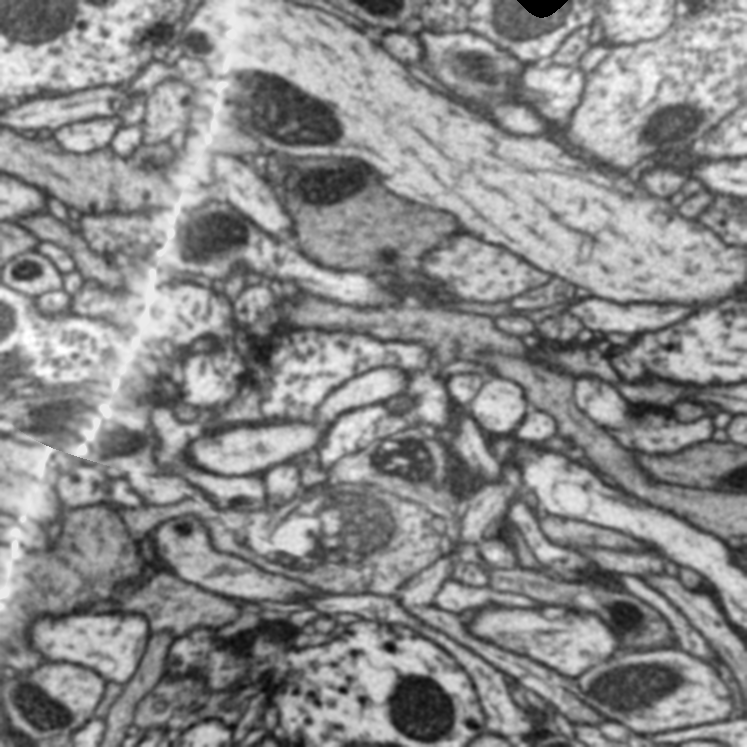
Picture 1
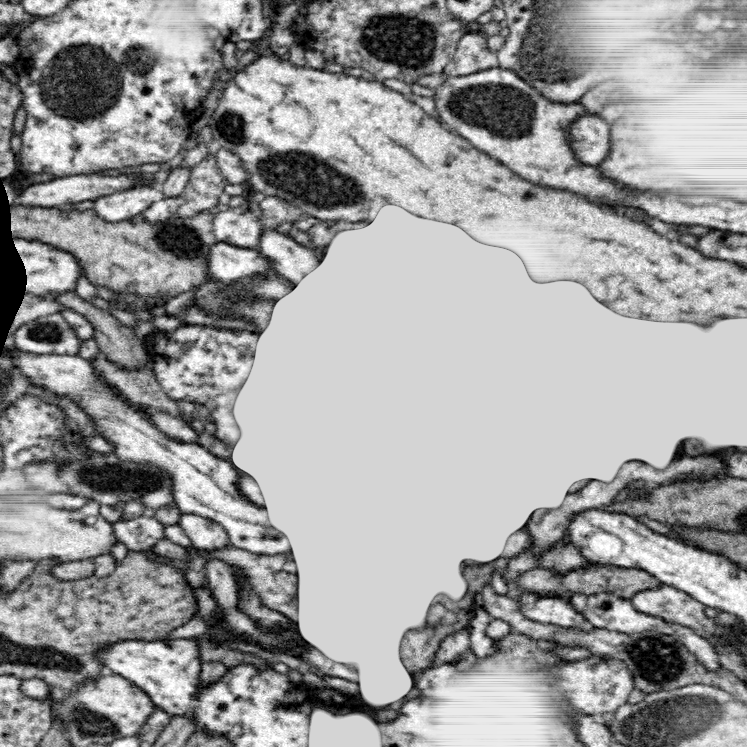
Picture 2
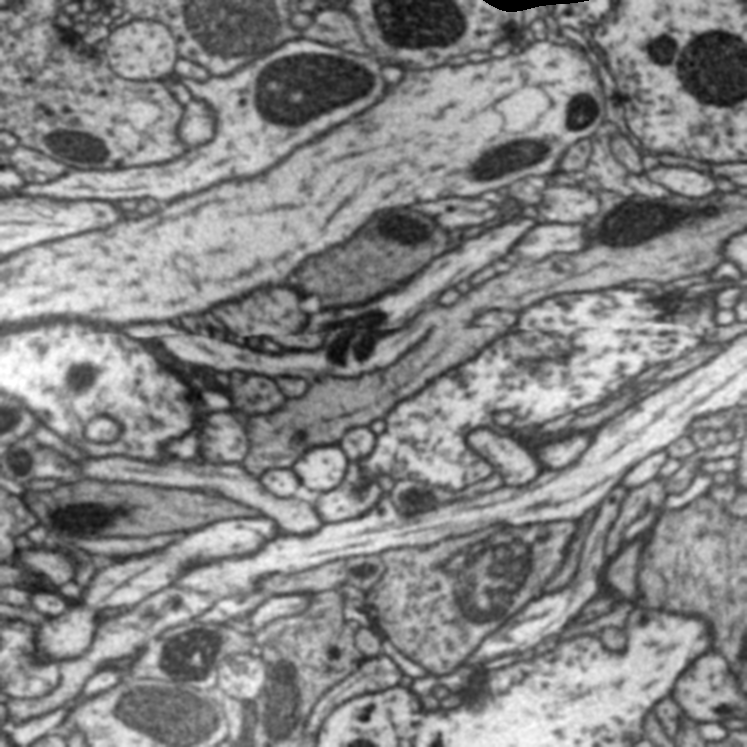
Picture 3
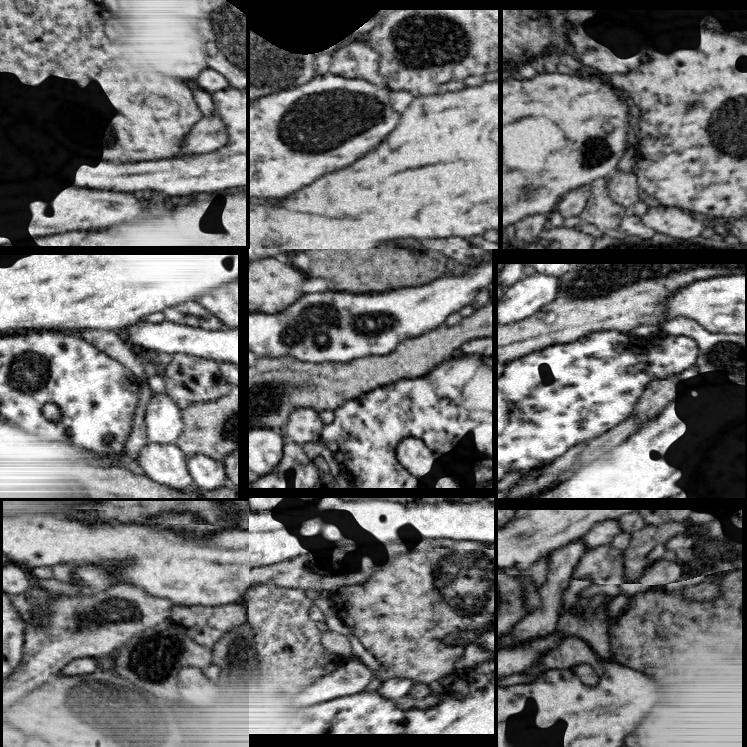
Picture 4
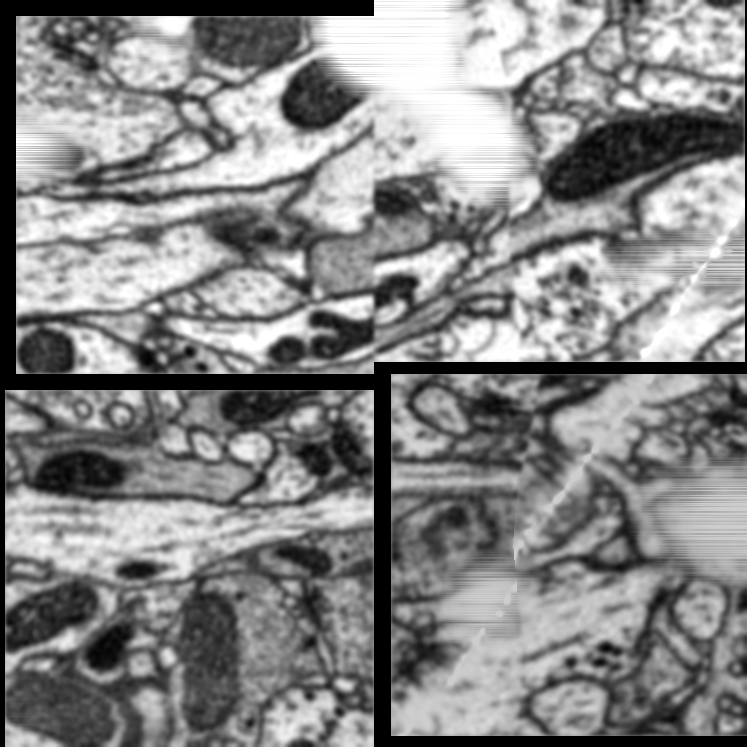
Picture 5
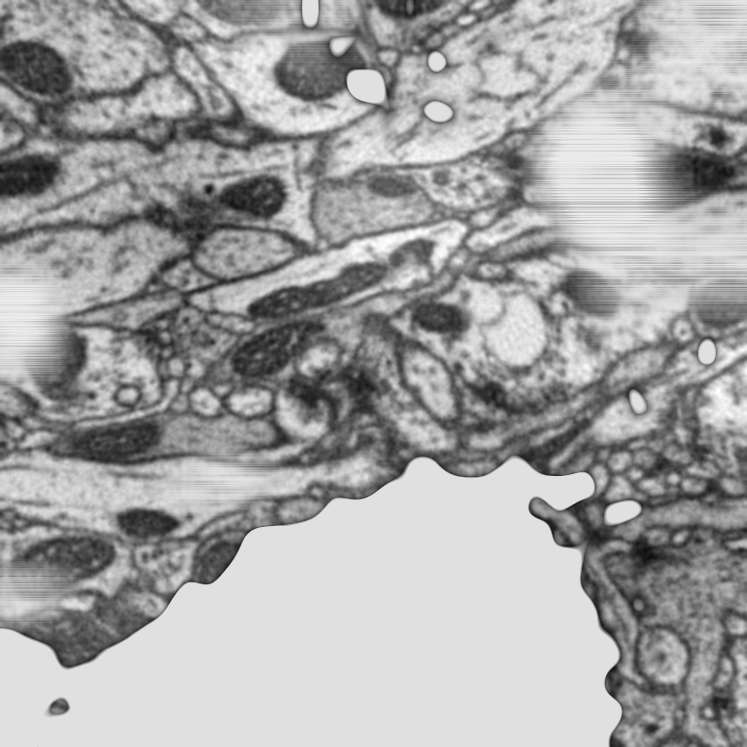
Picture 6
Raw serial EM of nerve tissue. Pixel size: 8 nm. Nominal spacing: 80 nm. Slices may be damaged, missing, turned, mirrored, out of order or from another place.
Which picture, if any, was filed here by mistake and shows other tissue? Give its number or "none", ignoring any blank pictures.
none

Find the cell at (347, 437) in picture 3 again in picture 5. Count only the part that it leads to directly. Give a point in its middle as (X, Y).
(310, 419)

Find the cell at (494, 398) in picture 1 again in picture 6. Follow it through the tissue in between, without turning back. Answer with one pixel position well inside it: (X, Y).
(249, 402)

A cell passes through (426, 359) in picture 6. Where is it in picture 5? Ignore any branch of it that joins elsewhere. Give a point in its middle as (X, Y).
(438, 405)

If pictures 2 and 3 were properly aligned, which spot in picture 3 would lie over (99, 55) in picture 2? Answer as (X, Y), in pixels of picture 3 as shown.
(698, 43)

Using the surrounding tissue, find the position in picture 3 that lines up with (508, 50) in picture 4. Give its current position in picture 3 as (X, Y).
(499, 26)

